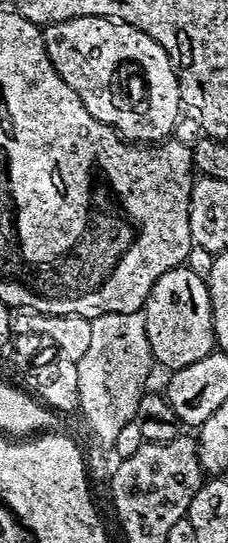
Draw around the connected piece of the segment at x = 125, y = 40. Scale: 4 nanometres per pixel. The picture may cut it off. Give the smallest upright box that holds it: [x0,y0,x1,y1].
[41,16,183,146]

